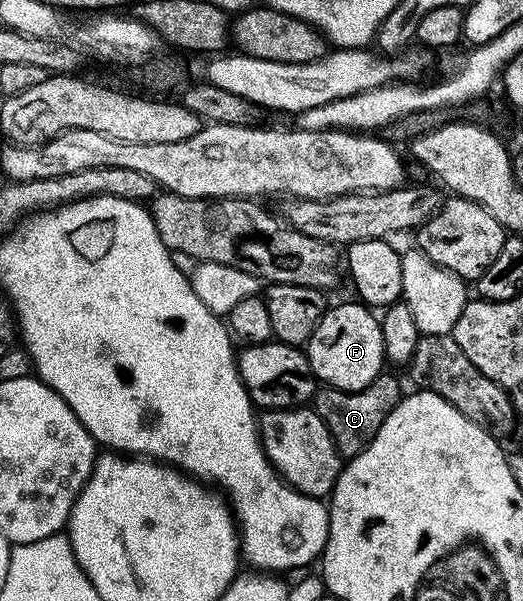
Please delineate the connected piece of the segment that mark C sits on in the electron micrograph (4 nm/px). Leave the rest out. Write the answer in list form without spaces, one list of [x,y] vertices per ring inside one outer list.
[[[382,371],[371,384],[359,391],[318,388],[311,405],[317,410],[319,419],[323,419],[342,458],[352,459],[369,446],[371,439],[375,439],[375,435],[379,435],[379,427],[383,427],[383,423],[387,423],[387,415],[391,415],[391,411],[395,411],[402,396],[403,390],[401,390],[400,383],[389,374],[389,371]]]

